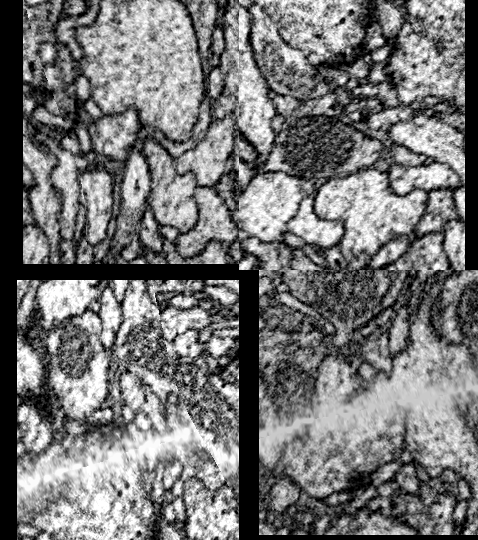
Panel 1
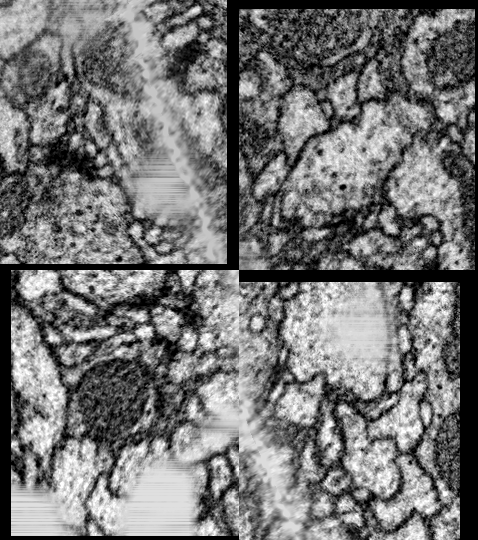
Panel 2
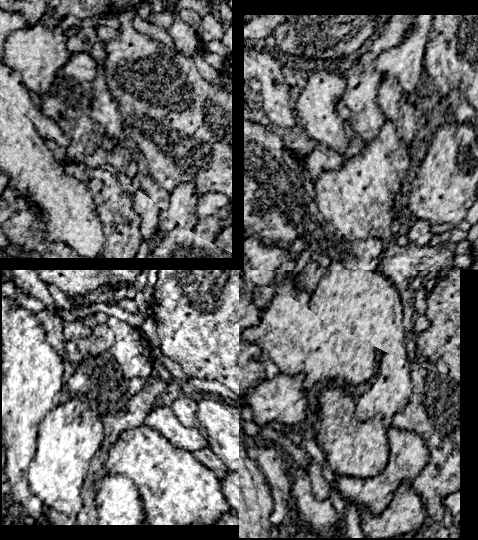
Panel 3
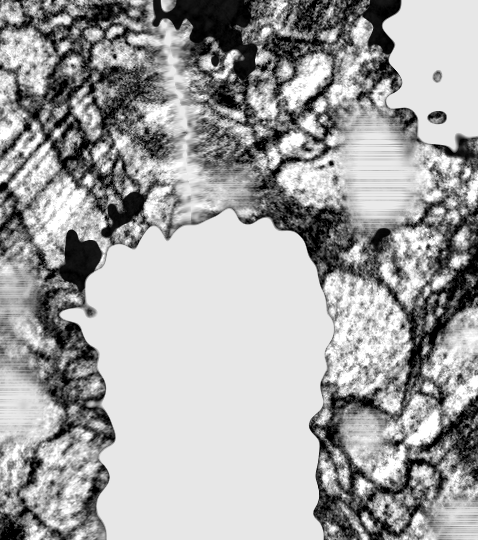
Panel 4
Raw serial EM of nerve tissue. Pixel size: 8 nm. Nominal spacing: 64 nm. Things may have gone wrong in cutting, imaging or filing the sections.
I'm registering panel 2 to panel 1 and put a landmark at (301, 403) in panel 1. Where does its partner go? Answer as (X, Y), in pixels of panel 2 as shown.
(263, 145)

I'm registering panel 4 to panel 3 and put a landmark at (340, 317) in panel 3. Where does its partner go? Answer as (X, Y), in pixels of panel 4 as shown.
(347, 323)

